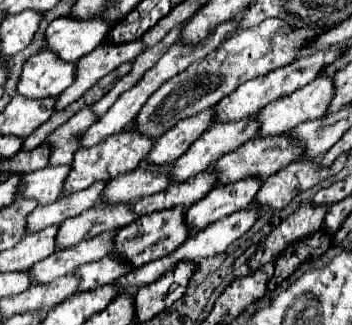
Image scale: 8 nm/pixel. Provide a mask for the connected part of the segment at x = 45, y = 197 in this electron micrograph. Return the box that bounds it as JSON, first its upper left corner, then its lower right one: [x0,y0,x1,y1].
[17,166,69,206]

